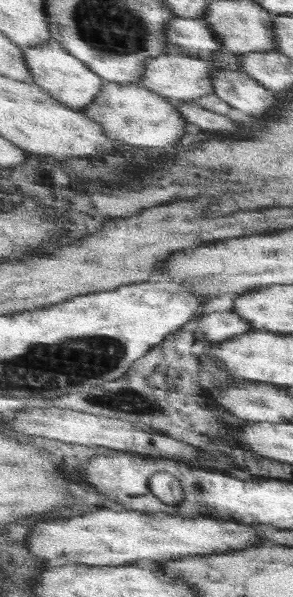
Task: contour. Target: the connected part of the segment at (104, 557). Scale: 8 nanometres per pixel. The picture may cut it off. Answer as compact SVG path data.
M103 508L97 513L89 513L89 515L77 517L77 519L59 517L59 519L39 523L37 527L33 527L27 542L30 551L47 559L46 563L49 565L65 566L67 563L73 563L105 567L105 565L125 565L125 563L133 563L133 561L139 561L139 559L171 562L181 559L181 557L187 557L187 555L203 555L203 553L205 555L215 555L219 551L227 553L227 551L247 549L247 547L259 545L259 541L264 539L264 535L259 535L257 527L253 527L253 525L239 523L239 527L229 527L229 523L231 521L213 519L213 517L185 519L185 517L171 517L169 514L146 514L127 509L119 513L119 511L113 511L113 509Z

